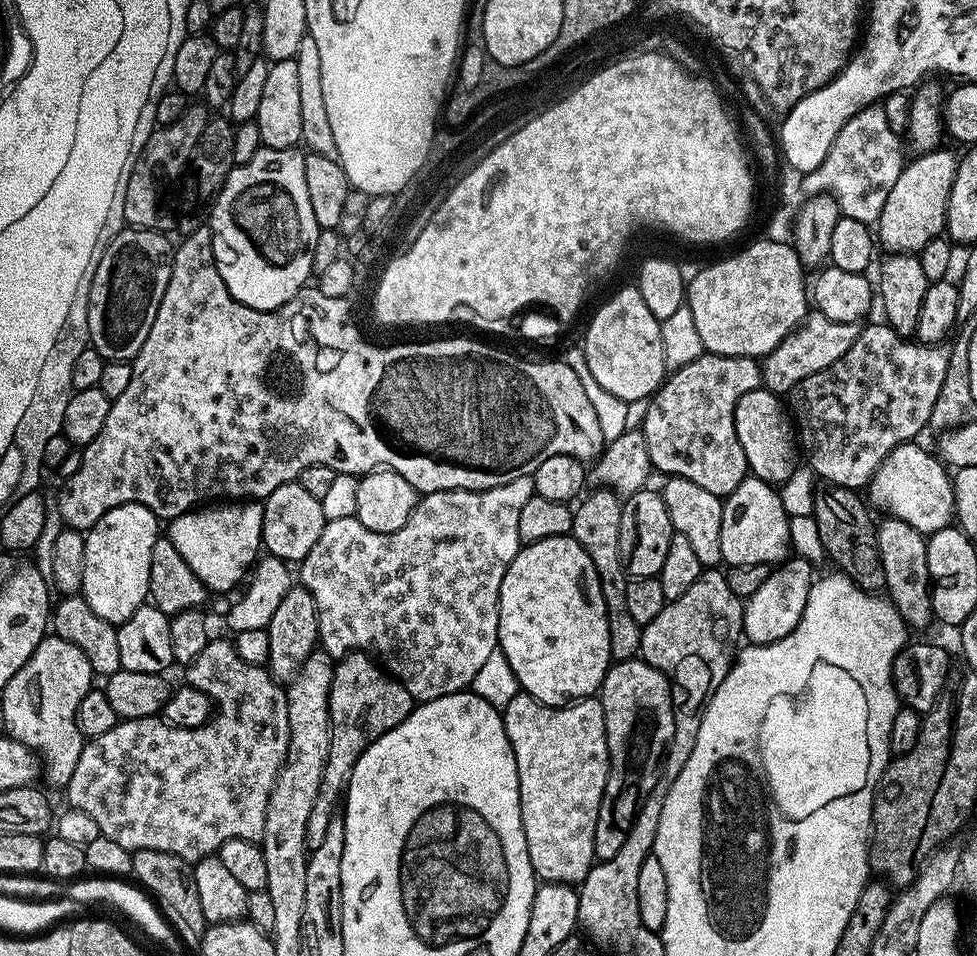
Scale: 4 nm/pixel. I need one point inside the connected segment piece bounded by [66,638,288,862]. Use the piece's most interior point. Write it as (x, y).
(150, 786)

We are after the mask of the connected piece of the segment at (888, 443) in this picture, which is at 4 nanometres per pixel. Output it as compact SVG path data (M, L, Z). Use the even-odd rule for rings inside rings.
M887 322L879 323L869 328L861 327L850 350L846 350L834 366L826 366L826 370L818 370L818 374L802 378L802 382L798 382L790 393L790 415L806 464L821 481L853 490L863 489L869 484L878 466L899 444L915 441L919 437L916 435L924 427L929 427L934 402L938 402L948 369L949 349L943 343L913 342L901 338Z

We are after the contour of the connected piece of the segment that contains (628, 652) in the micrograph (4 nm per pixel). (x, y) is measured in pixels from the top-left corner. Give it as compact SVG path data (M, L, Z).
M597 487L595 490L589 491L575 505L570 533L578 542L578 546L582 546L586 550L586 554L590 554L590 562L594 562L594 570L598 574L602 586L602 598L606 602L606 610L608 611L610 654L613 661L616 662L631 660L639 653L640 633L642 631L642 625L634 622L630 610L626 610L626 586L629 577L622 566L620 547L618 546L621 507L622 500L607 487Z

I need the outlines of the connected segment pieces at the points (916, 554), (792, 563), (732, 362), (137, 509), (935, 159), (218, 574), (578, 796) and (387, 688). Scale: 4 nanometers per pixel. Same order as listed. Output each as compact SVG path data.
M888 516L876 524L876 541L880 551L880 568L884 572L883 591L887 599L898 610L898 614L909 629L924 628L933 623L932 615L932 579L930 566L926 562L928 542L925 533L914 530L897 516Z
M789 558L772 570L766 582L746 600L743 635L747 643L773 644L793 632L806 610L806 602L813 583L812 564L808 560Z
M705 354L675 369L652 393L642 431L649 462L656 472L698 482L702 490L726 497L749 475L746 456L735 433L735 407L747 391L761 387L761 365L750 356Z
M118 504L104 512L93 528L87 529L86 566L82 566L80 592L98 618L119 626L149 599L150 562L158 538L156 524L157 513L145 504Z
M941 146L935 152L913 155L898 174L890 194L886 194L886 206L882 206L880 219L874 225L879 247L885 248L885 253L919 254L926 242L945 231L950 186L954 186L958 163L957 153L947 152L946 148Z
M216 502L212 508L196 506L186 512L181 512L167 525L166 539L182 554L186 566L194 570L194 574L209 593L228 592L240 579L243 581L249 575L262 552L262 522L264 521L264 506L260 502Z
M521 690L514 698L510 698L508 705L502 710L506 738L510 738L510 746L514 750L514 762L518 766L518 786L520 787L520 809L522 810L522 826L526 834L526 850L530 854L530 866L535 870L541 881L549 884L579 885L586 878L596 860L594 854L594 830L598 826L598 810L602 802L602 794L606 790L608 781L608 739L604 725L604 711L599 699L585 698L569 702L563 706L549 706L540 704L533 696Z
M349 652L335 661L328 694L328 757L318 798L314 798L314 810L310 810L306 825L305 842L309 849L322 846L322 838L326 838L326 830L330 827L330 818L337 815L338 805L345 795L348 779L358 758L373 740L403 722L412 713L413 707L411 694L367 652Z

